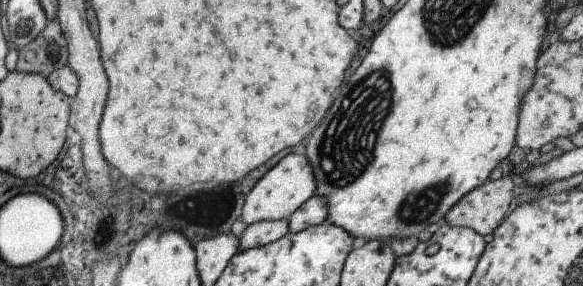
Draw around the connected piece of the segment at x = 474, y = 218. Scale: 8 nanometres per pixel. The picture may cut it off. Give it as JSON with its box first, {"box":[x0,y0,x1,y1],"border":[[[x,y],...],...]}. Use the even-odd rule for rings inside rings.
{"box":[443,177,517,237],"border":[[[499,177],[497,181],[487,181],[471,189],[467,195],[463,195],[457,203],[451,206],[443,219],[450,227],[465,227],[475,231],[481,237],[493,234],[493,231],[503,221],[503,215],[509,211],[509,204],[513,198],[513,193],[517,189],[515,178]]]}

